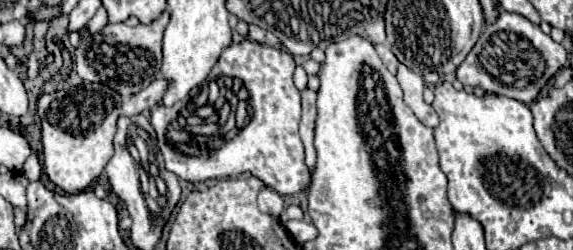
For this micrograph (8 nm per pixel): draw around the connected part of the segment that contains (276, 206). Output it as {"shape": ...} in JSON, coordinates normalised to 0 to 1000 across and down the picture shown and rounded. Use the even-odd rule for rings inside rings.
{"shape":[[[462,752],[455,776],[452,776],[452,840],[462,848],[462,856],[473,856],[476,872],[487,880],[490,848],[494,848],[494,792],[473,760],[473,752]]]}

